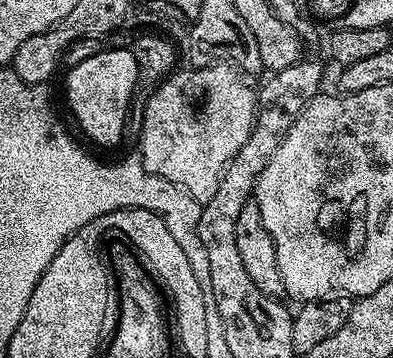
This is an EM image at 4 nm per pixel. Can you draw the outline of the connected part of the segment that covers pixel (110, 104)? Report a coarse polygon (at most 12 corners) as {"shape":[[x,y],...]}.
{"shape":[[132,48],[101,49],[65,77],[97,145],[117,145],[136,83]]}

